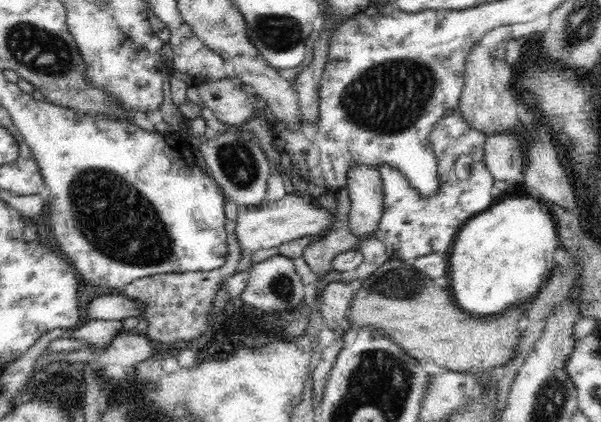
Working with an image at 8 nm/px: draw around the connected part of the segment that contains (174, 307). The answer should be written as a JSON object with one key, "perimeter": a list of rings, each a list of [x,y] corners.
{"perimeter":[[[224,195],[225,228],[227,231],[227,260],[222,267],[209,272],[186,272],[181,274],[158,274],[155,276],[136,279],[129,283],[122,294],[128,299],[137,299],[143,303],[144,317],[148,321],[145,331],[150,343],[171,347],[176,341],[194,341],[202,337],[209,329],[210,317],[217,316],[230,301],[226,291],[227,281],[235,274],[241,258],[241,250],[234,230],[238,205],[230,197]]]}

